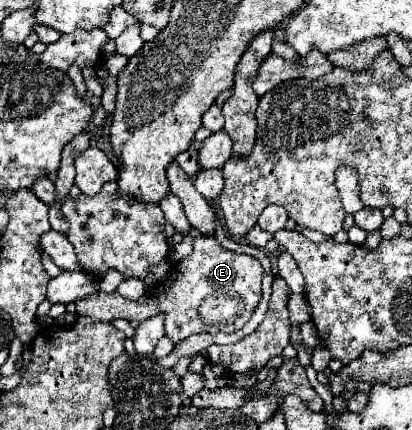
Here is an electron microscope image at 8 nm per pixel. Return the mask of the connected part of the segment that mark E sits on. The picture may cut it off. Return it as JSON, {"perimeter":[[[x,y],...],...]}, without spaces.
{"perimeter":[[[202,235],[194,241],[194,251],[172,267],[166,281],[162,281],[158,287],[144,293],[138,301],[130,301],[130,299],[122,297],[118,291],[114,291],[114,293],[96,291],[96,295],[90,295],[88,299],[76,301],[76,313],[86,315],[86,317],[94,317],[100,321],[114,321],[114,319],[144,321],[144,319],[150,319],[158,313],[164,313],[166,315],[166,337],[170,337],[172,343],[178,345],[194,333],[216,335],[216,333],[234,333],[234,331],[242,329],[262,299],[260,285],[262,285],[262,265],[256,257],[238,255],[234,251],[228,251],[218,243],[218,239],[214,235]]]}

